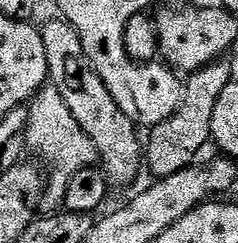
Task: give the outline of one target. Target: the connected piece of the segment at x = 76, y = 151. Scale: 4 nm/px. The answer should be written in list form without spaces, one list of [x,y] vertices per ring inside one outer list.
[[[45,86],[32,97],[27,105],[28,109],[28,130],[26,133],[26,144],[29,149],[37,148],[44,156],[52,156],[52,164],[56,169],[52,172],[52,184],[48,188],[48,200],[56,206],[63,205],[66,186],[78,170],[93,167],[98,157],[94,142],[74,122],[74,114],[70,106],[66,106],[66,98],[58,94],[58,90],[51,86]]]

